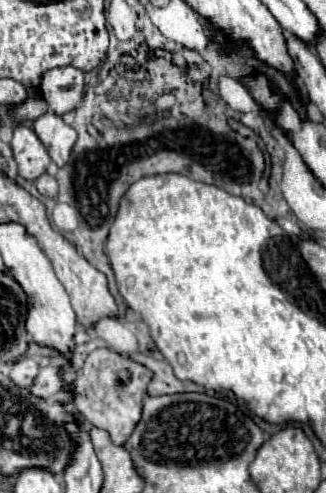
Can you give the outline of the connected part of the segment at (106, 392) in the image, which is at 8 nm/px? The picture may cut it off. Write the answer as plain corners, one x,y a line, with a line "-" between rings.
96,349
88,355
82,371
74,383
74,405
92,425
110,433
116,445
124,445
142,413
142,399
146,395
146,385
152,379
150,369
144,365
112,353
108,349

